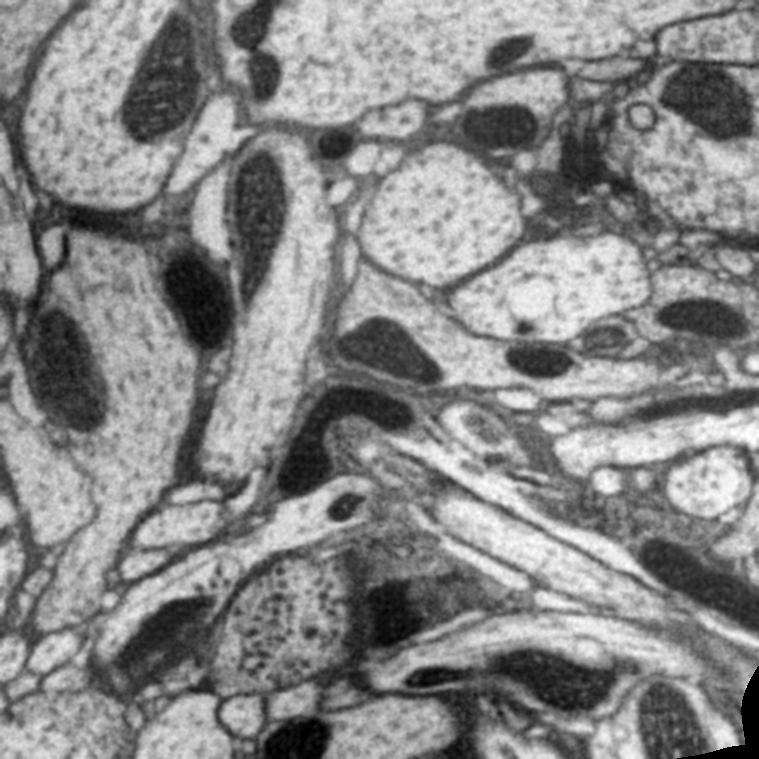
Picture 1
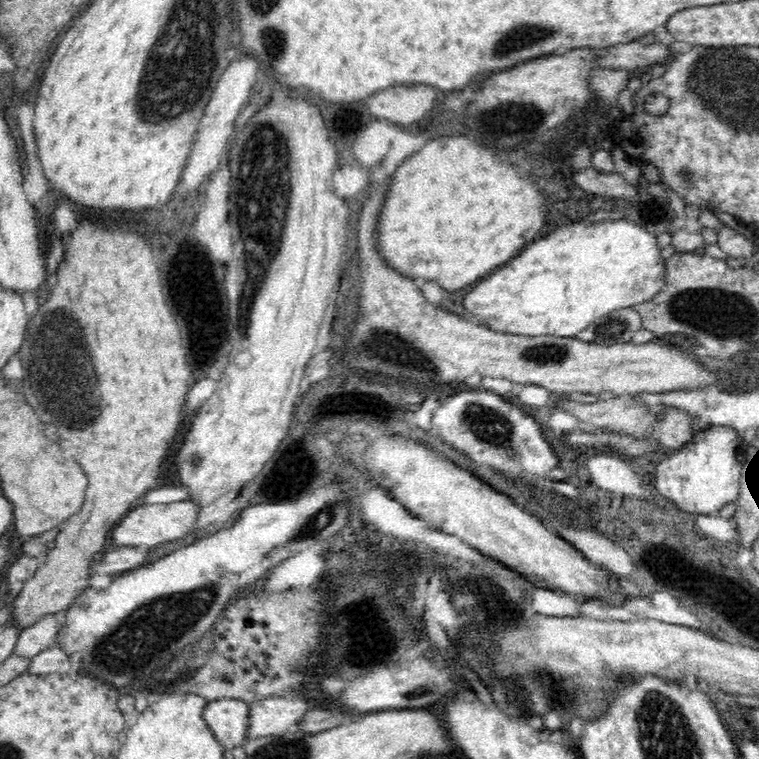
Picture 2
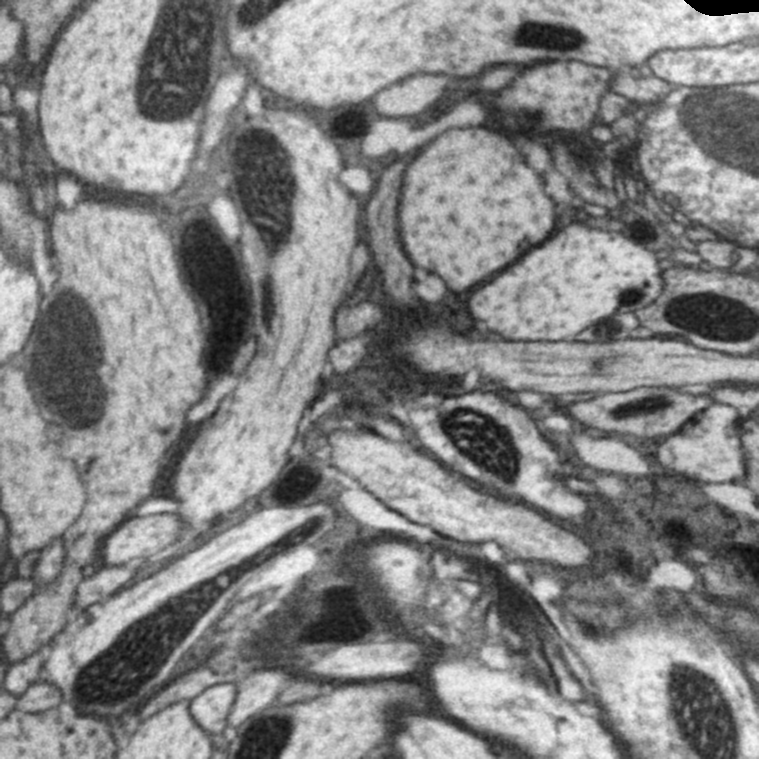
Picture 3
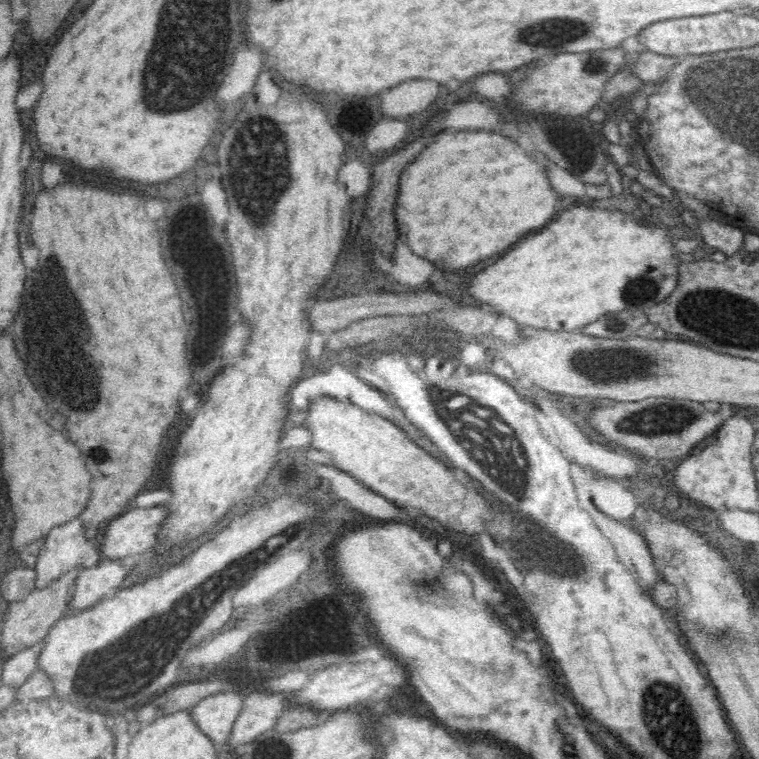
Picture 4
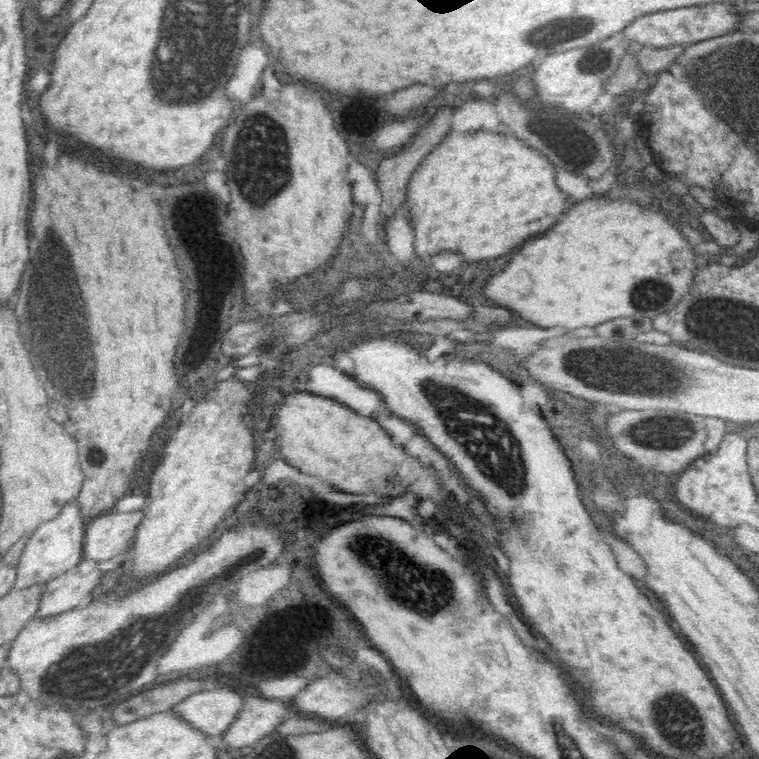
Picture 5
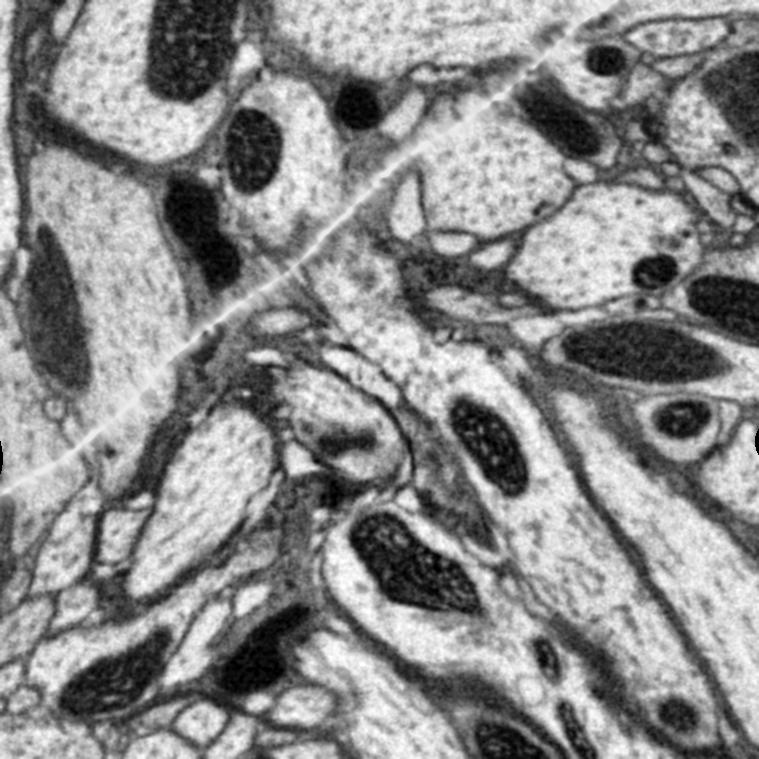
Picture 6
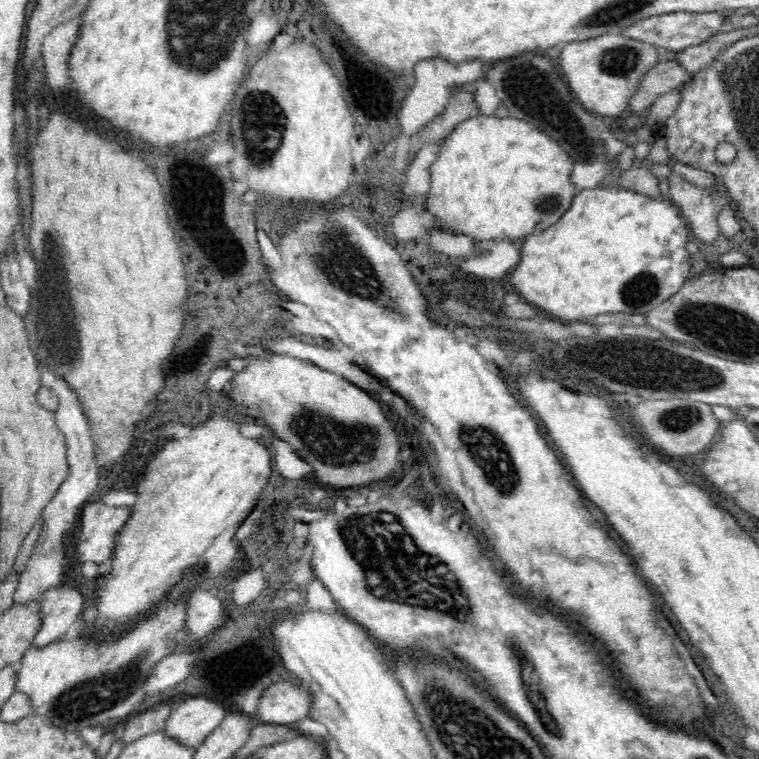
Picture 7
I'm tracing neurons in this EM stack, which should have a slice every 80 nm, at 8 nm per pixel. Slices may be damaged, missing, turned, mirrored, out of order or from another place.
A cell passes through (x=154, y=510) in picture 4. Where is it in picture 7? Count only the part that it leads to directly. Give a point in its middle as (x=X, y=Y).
(x=95, y=536)

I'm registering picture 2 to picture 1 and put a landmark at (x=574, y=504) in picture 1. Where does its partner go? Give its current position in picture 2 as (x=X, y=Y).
(x=572, y=500)

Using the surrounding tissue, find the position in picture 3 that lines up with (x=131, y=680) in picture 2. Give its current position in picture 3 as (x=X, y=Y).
(x=127, y=699)

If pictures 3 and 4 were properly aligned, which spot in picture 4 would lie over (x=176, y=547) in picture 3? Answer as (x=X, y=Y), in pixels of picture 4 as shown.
(x=184, y=539)

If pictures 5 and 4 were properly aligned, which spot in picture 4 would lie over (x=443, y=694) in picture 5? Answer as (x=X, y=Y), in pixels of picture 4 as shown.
(x=439, y=679)

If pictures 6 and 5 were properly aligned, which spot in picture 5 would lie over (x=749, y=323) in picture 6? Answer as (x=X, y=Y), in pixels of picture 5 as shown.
(x=747, y=346)

